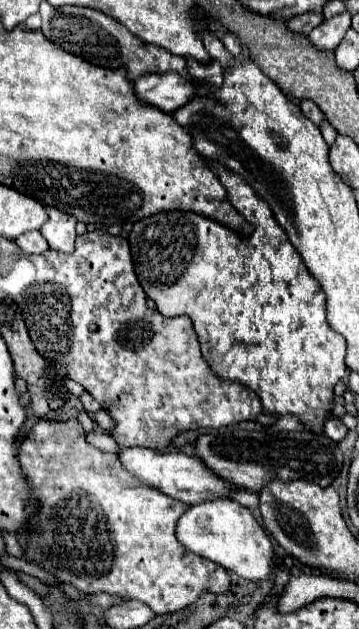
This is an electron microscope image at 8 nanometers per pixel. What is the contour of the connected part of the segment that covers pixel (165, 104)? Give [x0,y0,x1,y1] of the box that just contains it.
[134,72,198,112]

